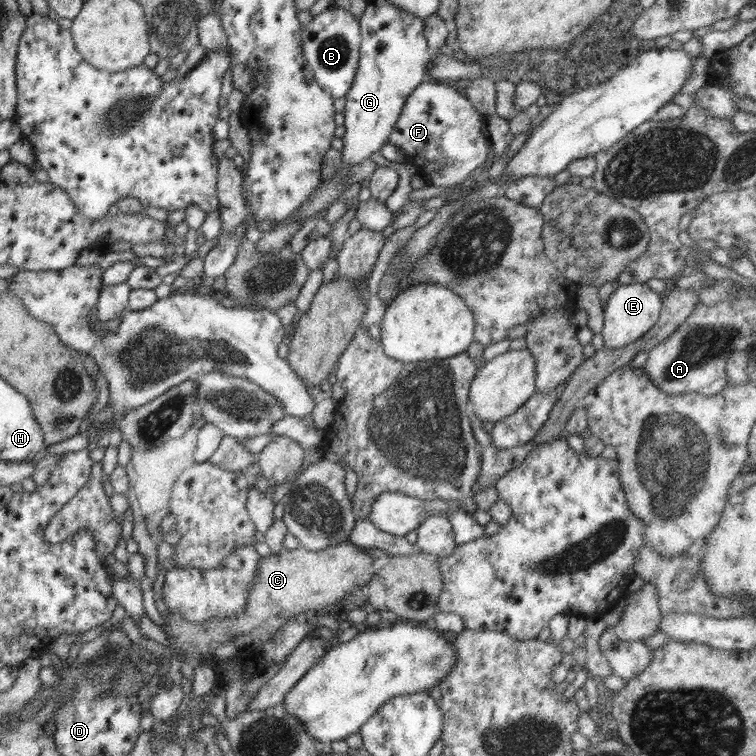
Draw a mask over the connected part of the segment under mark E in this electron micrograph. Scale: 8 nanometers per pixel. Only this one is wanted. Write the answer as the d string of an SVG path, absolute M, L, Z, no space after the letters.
M645 283L632 285L615 285L615 290L609 296L608 303L603 309L604 322L601 334L606 348L622 348L640 339L659 319L663 295L656 293Z

